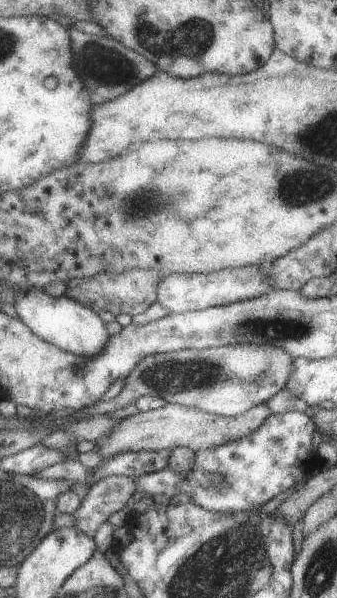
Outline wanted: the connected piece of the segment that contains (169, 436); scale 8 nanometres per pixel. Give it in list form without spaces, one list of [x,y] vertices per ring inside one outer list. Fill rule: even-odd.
[[[168,403],[162,409],[140,412],[138,415],[122,419],[122,423],[114,429],[112,435],[102,437],[96,443],[103,457],[114,457],[114,455],[128,453],[128,451],[164,451],[181,447],[189,447],[197,452],[202,449],[214,449],[218,445],[224,445],[254,433],[264,421],[269,419],[270,415],[272,411],[266,403],[258,404],[248,412],[240,413],[236,417],[220,416],[204,411],[204,409]]]

